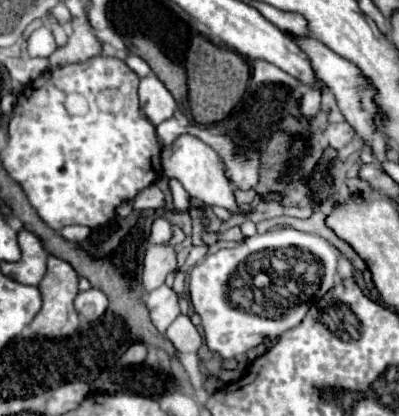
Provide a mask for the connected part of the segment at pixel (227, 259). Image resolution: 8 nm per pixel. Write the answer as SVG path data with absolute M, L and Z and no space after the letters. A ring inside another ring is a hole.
M292 227L266 231L264 235L244 239L232 249L208 253L206 259L192 267L188 281L190 301L202 319L208 349L218 353L222 359L234 359L248 349L278 339L284 331L300 325L306 311L312 307L312 301L320 301L320 297L324 297L324 293L336 283L336 263L338 255L326 239L314 233L296 231ZM284 273L292 273L294 279L286 279Z

